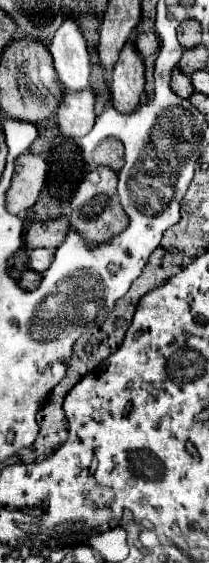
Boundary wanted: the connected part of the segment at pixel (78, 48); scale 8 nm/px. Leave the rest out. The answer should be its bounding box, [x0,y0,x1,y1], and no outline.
[49,19,89,91]

